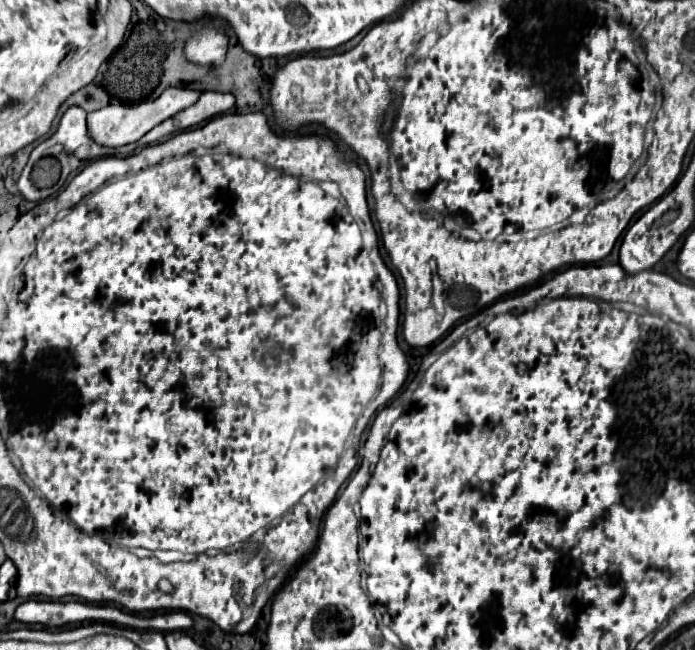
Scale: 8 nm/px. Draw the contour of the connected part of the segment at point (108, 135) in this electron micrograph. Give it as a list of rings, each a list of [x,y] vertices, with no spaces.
[[[169,87],[155,101],[143,101],[139,105],[121,105],[121,103],[107,105],[107,107],[97,109],[87,115],[89,135],[91,135],[91,139],[95,139],[99,145],[105,145],[105,147],[121,147],[127,143],[135,143],[145,133],[149,133],[155,125],[159,125],[161,121],[173,117],[175,113],[191,107],[197,99],[199,99],[199,91]]]

